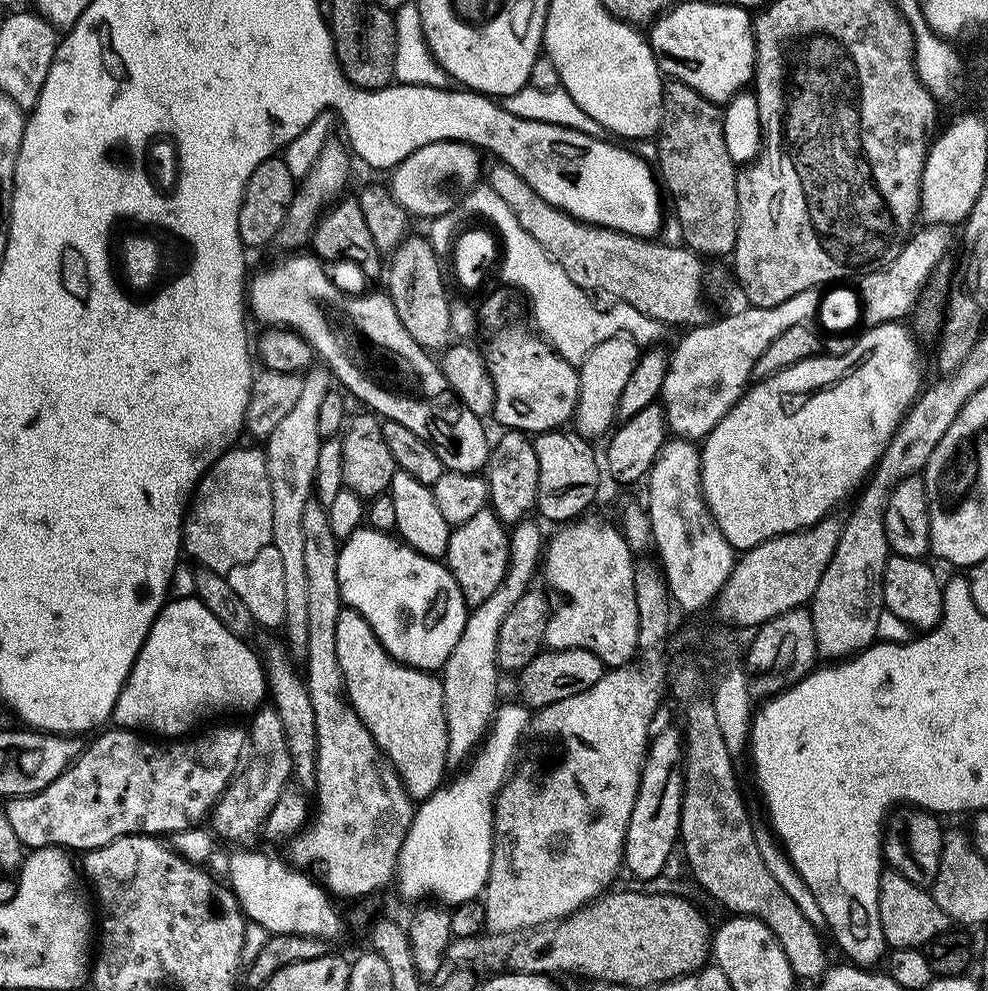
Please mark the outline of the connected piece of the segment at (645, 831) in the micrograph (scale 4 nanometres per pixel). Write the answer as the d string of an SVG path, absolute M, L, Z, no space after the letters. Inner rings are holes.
M672 728L661 736L653 735L640 772L634 810L630 810L630 826L624 839L623 867L640 880L652 880L668 864L672 851L677 851L680 838L680 807L684 789L684 746L679 731Z

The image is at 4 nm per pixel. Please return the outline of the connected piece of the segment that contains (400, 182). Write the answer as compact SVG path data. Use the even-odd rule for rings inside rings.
M463 140L430 142L418 150L414 150L414 154L410 154L401 164L397 164L395 168L391 169L391 196L405 209L409 217L428 216L427 218L435 218L437 216L447 216L453 211L451 209L452 196L444 188L449 188L452 192L458 191L459 188L464 188L463 190L471 189L479 181L476 179L479 176L481 179L482 176L482 168L480 172L480 156L481 153L477 149L473 148L471 144L464 143Z

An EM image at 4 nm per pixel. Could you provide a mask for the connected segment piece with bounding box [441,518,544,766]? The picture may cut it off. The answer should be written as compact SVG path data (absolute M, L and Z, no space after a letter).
M522 519L511 527L508 568L503 581L498 589L490 594L490 598L475 605L469 611L462 635L442 669L441 684L447 720L448 763L452 766L460 763L463 765L477 751L491 727L492 718L498 707L498 699L496 700L498 674L500 675L496 663L498 631L501 630L503 619L509 614L511 607L522 598L522 594L529 591L530 582L535 572L537 575L544 550L542 530L532 519Z

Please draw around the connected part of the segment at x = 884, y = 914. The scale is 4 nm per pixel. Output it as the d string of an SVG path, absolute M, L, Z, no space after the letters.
M891 870L881 871L878 886L878 918L882 926L884 943L889 949L918 948L923 949L938 934L949 931L950 921L946 913L934 902L927 887L902 878L902 874Z

